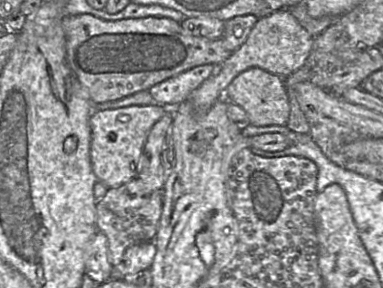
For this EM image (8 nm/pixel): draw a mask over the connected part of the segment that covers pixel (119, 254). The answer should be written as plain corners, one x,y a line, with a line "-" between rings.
137,179
117,188
109,188
104,197
96,203
96,226
107,238
108,259
112,266
122,261
125,251
143,242
152,242
162,211
162,192
147,193

